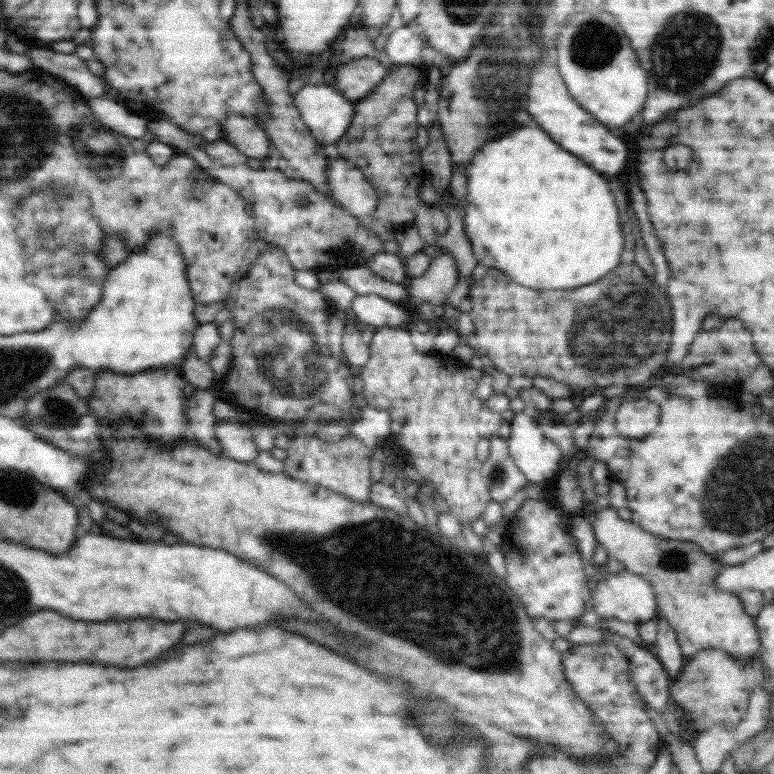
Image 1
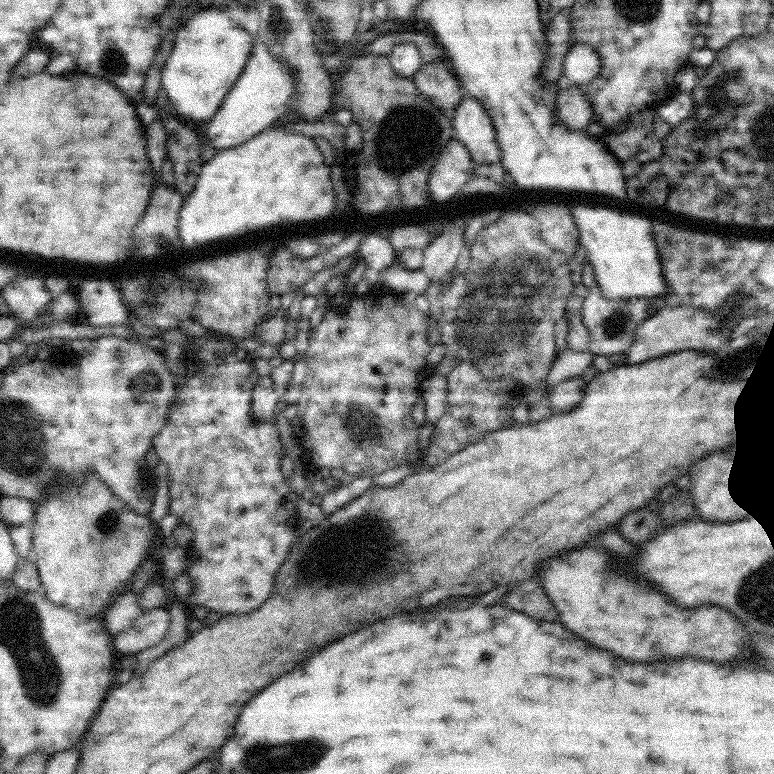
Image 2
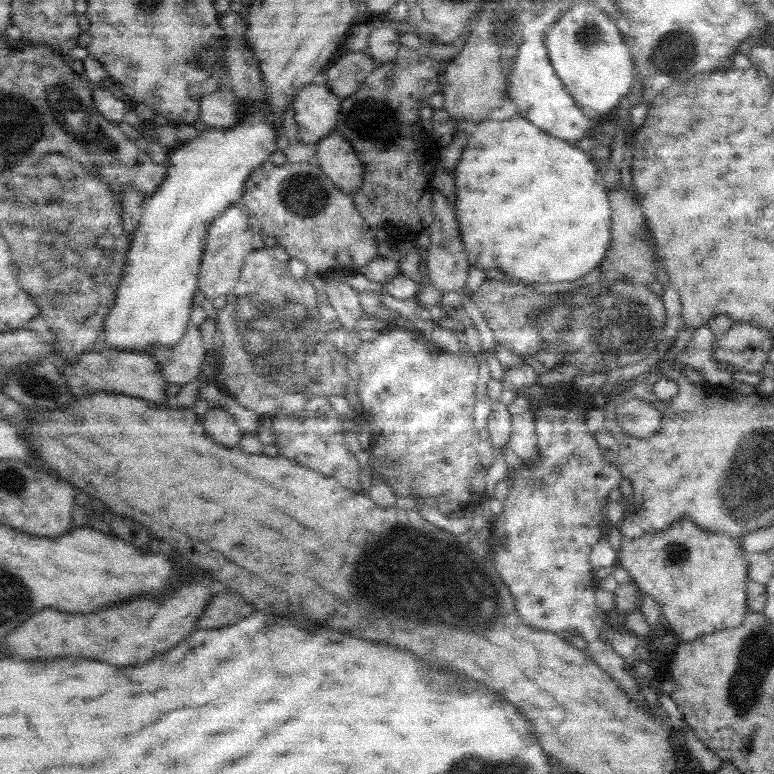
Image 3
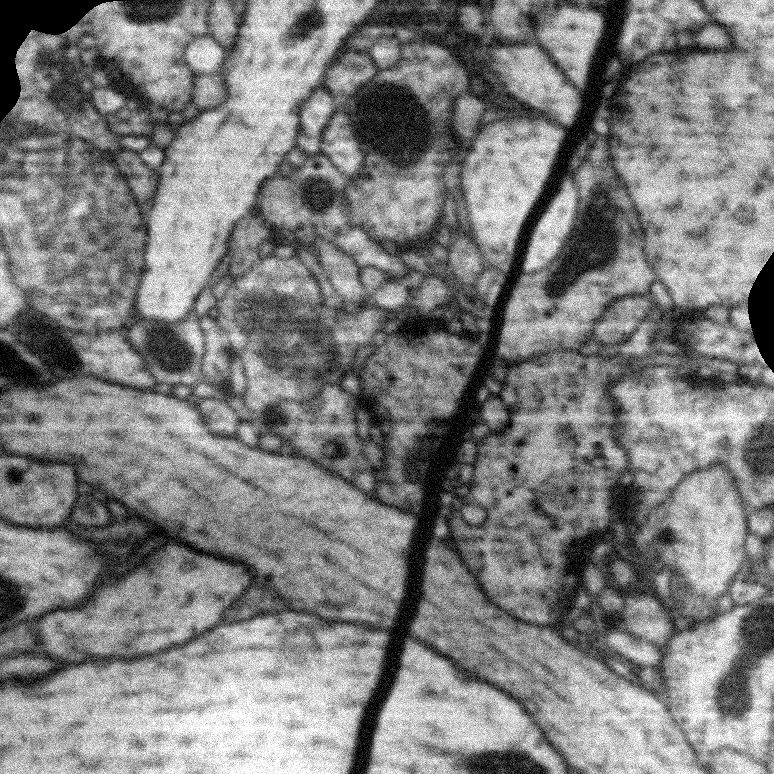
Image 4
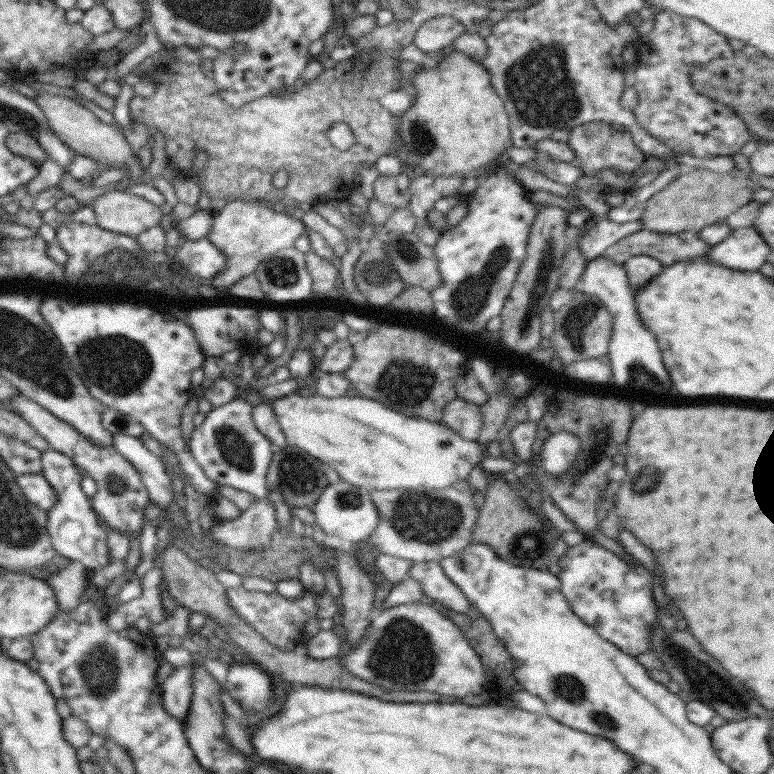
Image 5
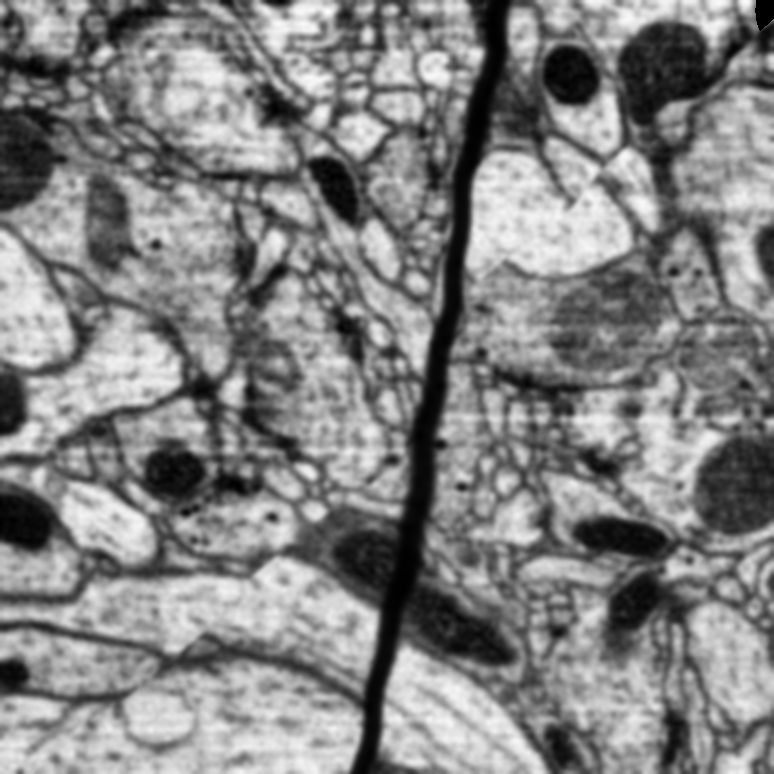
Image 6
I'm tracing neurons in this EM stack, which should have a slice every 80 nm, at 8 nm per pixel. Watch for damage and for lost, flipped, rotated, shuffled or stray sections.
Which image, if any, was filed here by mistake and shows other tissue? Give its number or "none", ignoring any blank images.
5

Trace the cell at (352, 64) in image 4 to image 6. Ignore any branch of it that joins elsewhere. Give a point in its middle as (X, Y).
(403, 107)

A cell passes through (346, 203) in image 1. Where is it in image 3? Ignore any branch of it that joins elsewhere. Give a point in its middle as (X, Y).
(337, 157)

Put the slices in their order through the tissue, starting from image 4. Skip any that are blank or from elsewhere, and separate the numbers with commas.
4, 2, 3, 1, 6

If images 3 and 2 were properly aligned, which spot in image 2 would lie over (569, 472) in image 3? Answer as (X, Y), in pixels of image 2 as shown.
(213, 444)

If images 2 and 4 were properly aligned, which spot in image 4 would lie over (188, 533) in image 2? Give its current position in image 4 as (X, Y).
(581, 551)

